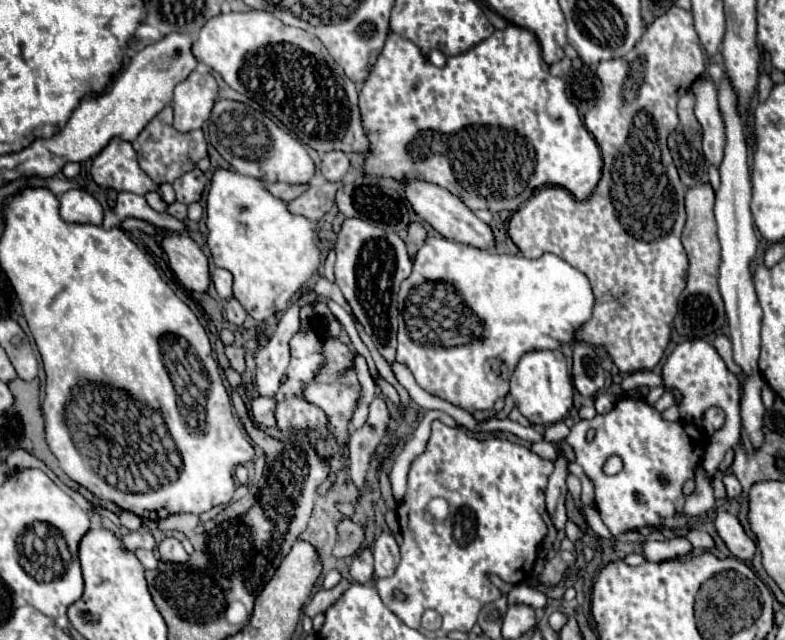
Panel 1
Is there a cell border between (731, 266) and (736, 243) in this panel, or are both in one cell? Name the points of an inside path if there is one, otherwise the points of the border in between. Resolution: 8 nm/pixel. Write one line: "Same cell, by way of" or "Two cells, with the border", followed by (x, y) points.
Same cell, by way of (731, 254)

